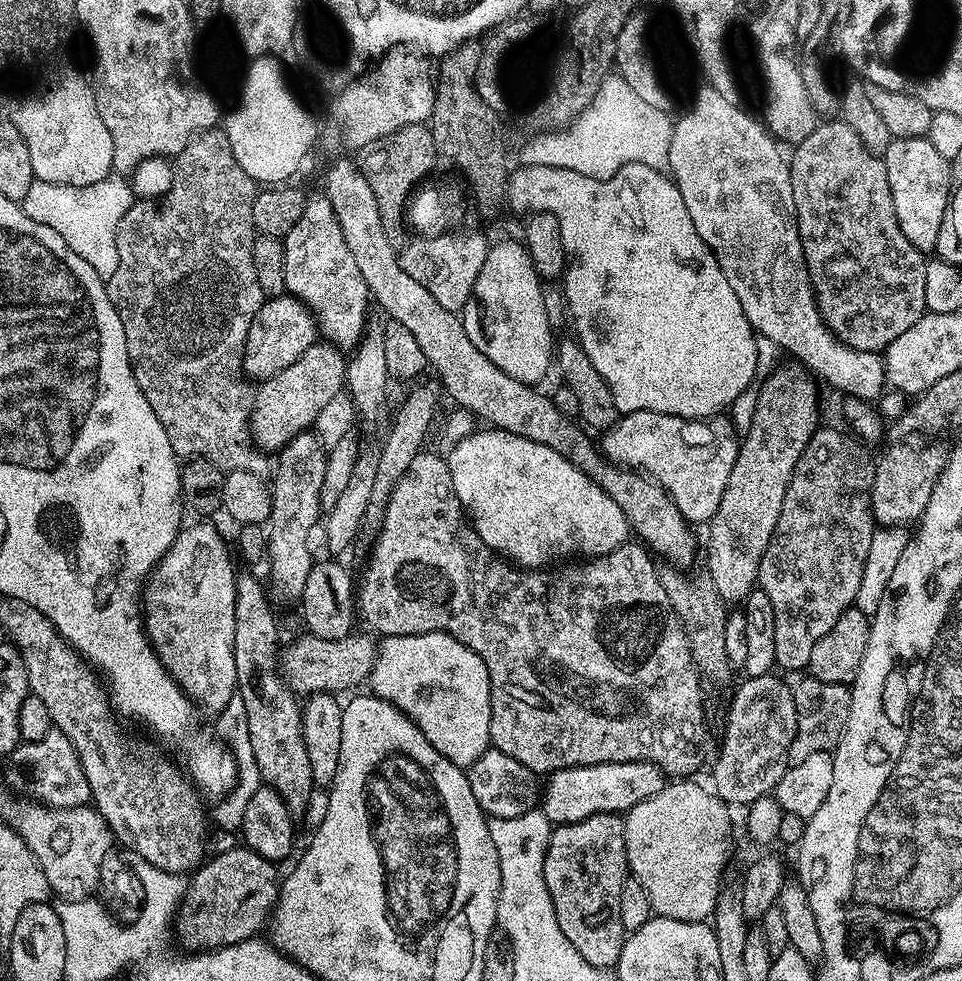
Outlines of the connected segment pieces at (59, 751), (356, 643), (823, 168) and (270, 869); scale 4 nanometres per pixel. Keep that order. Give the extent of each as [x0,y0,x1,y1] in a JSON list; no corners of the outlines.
[[7,730,92,808],[278,634,377,694],[788,118,926,353],[174,846,278,950]]

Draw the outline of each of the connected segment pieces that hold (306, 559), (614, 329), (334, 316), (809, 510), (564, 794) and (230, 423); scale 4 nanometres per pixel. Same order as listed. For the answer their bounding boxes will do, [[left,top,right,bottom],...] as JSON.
[[266,431,328,601],[506,164,758,420],[283,196,370,350],[758,428,876,672],[540,760,666,825],[106,130,270,477]]

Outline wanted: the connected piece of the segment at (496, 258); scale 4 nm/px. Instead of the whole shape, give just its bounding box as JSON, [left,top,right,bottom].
[463,240,554,385]

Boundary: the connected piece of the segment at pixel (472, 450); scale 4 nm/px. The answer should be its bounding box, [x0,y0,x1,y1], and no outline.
[446,426,630,570]

